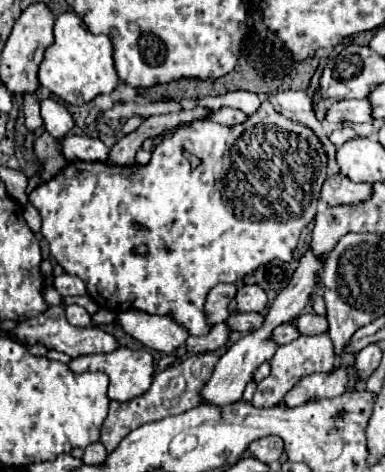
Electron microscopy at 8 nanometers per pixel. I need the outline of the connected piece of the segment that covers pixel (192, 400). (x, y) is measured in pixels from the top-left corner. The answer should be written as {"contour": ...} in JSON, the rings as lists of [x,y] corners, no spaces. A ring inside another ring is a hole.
{"contour":[[[212,352],[198,354],[198,356],[188,356],[178,366],[170,366],[164,372],[154,374],[152,386],[146,394],[142,394],[142,396],[138,396],[130,402],[114,402],[112,400],[108,418],[104,420],[104,426],[102,426],[102,438],[100,438],[100,442],[106,446],[106,450],[112,452],[130,430],[134,430],[142,424],[156,422],[156,420],[162,420],[166,416],[176,416],[176,414],[182,414],[184,410],[190,410],[190,408],[202,404],[200,388],[212,376],[216,358],[218,358],[218,354],[212,354]]]}

